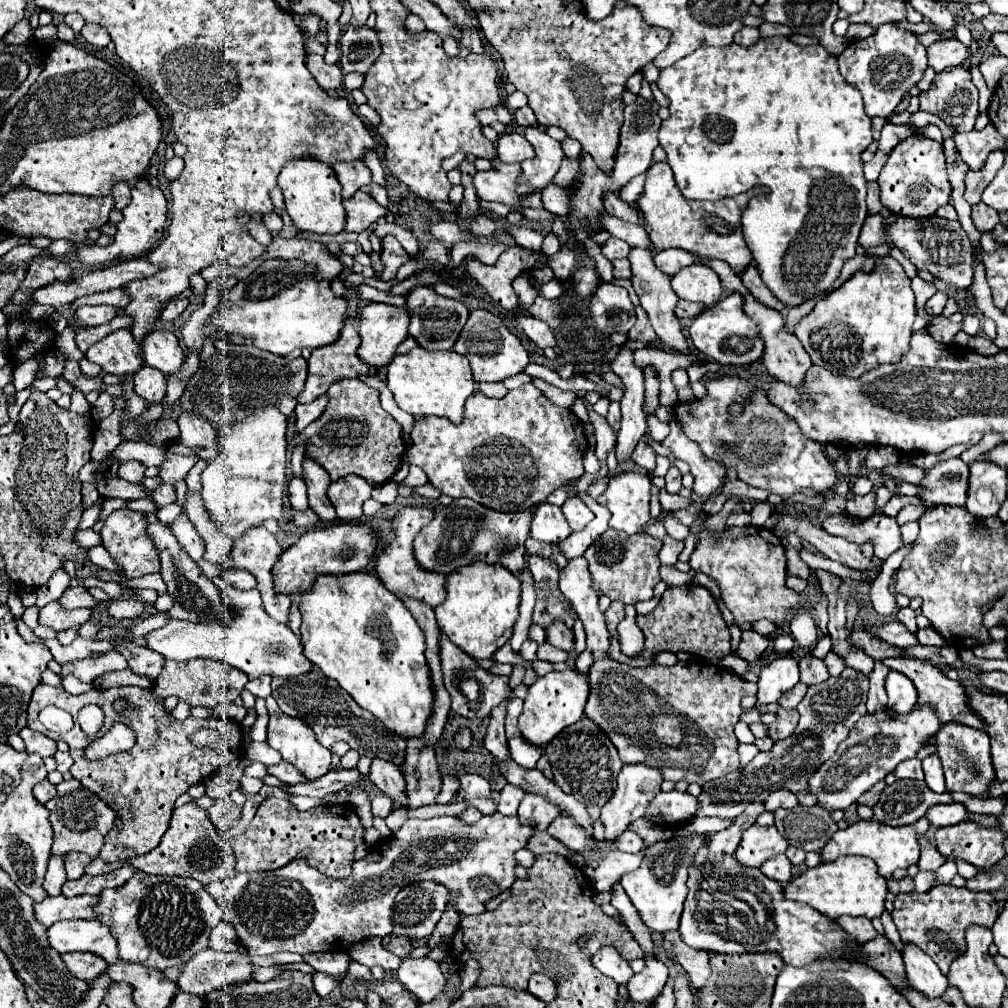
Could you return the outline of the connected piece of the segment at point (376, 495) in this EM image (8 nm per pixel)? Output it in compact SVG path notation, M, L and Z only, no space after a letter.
M388 481L377 487L374 487L371 492L371 497L381 504L391 504L398 497L399 483Z

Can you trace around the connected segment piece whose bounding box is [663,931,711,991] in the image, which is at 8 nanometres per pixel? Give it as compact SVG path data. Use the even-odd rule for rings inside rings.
M669 931L665 933L665 939L663 939L663 947L665 951L673 957L673 961L677 965L681 965L689 979L691 979L691 985L699 991L705 987L707 979L709 979L709 957L711 953L709 951L699 951L699 949L693 949L689 947L681 935L677 931Z

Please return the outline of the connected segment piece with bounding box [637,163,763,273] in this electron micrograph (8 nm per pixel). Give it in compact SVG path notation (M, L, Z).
M653 163L647 169L645 189L637 199L637 207L641 211L641 217L645 225L649 227L649 235L655 243L655 249L685 249L689 253L699 253L713 259L727 261L733 271L741 273L751 263L751 251L745 245L745 239L741 235L741 211L749 203L751 197L761 195L763 187L753 187L747 193L741 193L737 197L725 197L717 201L695 201L683 197L681 189L675 183L673 171L669 169L669 163Z

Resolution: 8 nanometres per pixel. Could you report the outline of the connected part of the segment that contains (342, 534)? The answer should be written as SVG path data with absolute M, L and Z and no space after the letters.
M331 525L309 529L273 565L273 587L277 593L295 597L307 593L321 575L345 575L361 571L375 551L375 535L367 525Z

